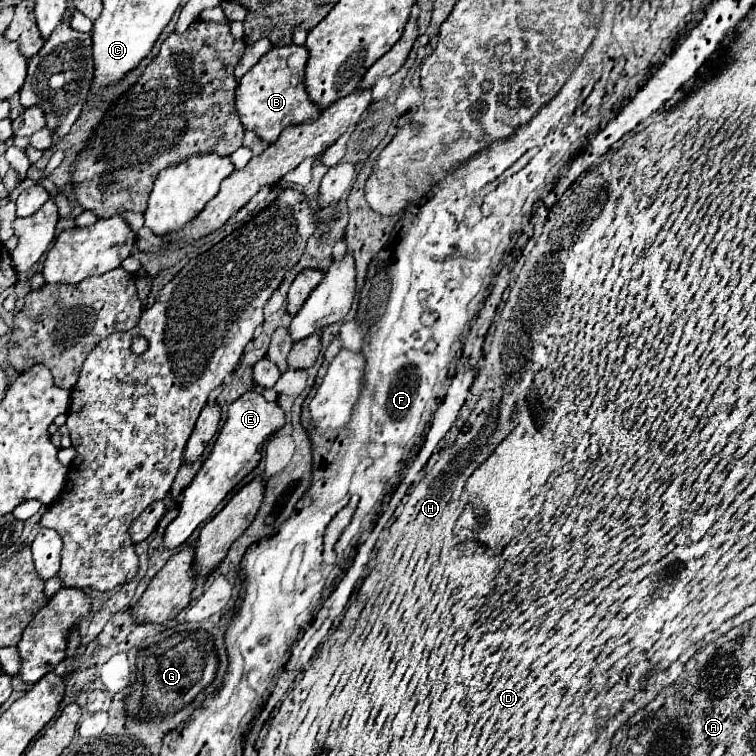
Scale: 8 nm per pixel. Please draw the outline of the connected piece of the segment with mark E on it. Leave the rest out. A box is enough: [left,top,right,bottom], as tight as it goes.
[162,391,284,549]

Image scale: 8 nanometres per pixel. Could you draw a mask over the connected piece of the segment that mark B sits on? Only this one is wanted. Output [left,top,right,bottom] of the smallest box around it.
[236,45,320,143]

